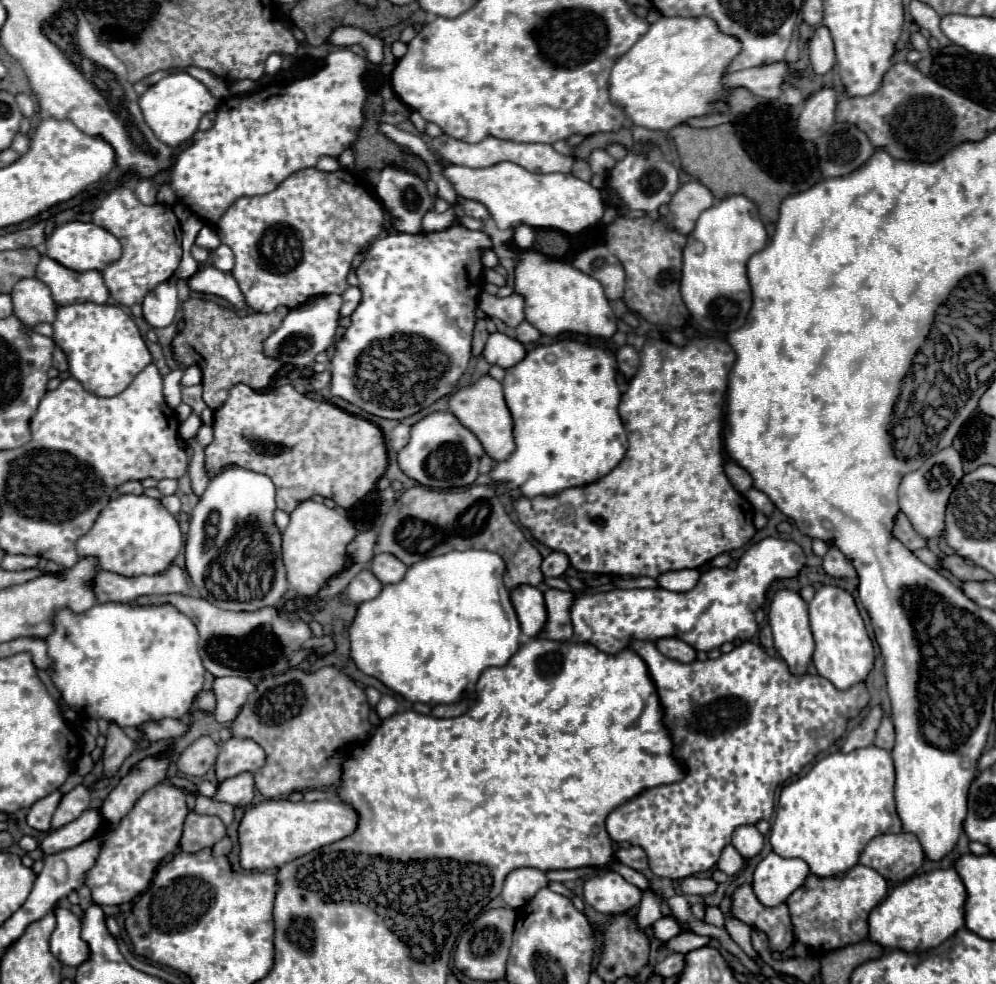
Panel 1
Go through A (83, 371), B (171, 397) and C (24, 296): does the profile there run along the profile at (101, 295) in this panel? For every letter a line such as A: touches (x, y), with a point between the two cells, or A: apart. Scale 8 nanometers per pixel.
A: touches (82, 302)
B: apart
C: touches (49, 289)

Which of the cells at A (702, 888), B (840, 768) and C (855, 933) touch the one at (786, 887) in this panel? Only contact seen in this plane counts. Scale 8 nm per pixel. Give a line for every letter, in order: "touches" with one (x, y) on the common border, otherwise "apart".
A: apart
B: touches (791, 857)
C: touches (797, 888)

